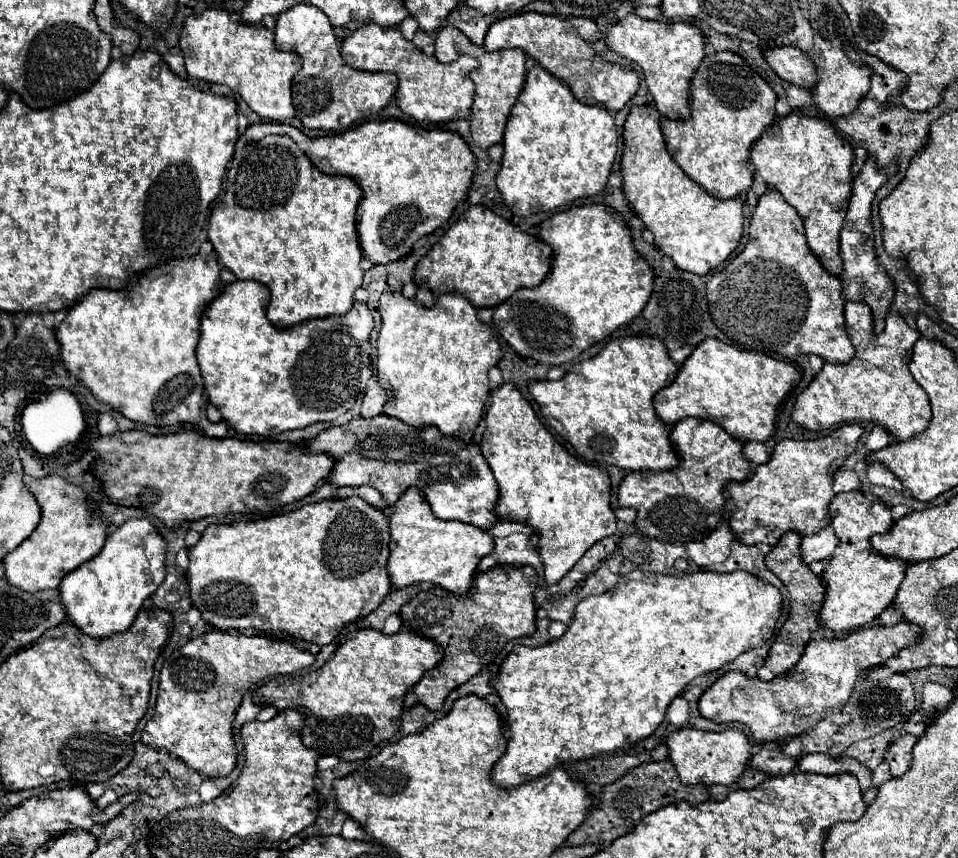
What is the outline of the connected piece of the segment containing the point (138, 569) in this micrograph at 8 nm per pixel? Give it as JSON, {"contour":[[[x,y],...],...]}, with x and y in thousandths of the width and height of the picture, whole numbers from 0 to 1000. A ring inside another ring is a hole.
{"contour":[[[136,605],[125,612],[117,624],[113,624],[106,642],[71,668],[63,679],[63,703],[67,703],[67,712],[71,712],[71,724],[92,742],[111,745],[136,733],[142,714],[146,712],[148,703],[165,686],[165,682],[173,672],[171,663],[171,645],[173,631],[163,619],[163,614],[154,605]]]}

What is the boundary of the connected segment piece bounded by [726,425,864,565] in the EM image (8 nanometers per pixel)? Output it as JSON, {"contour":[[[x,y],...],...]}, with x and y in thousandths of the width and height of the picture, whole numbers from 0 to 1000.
{"contour":[[[881,495],[868,502],[868,507],[856,512],[816,512],[810,519],[804,537],[789,544],[783,558],[775,563],[760,561],[758,572],[762,584],[766,586],[766,591],[762,593],[760,612],[766,619],[770,633],[808,635],[818,621],[831,619],[835,624],[835,642],[841,659],[846,659],[848,654],[866,652],[875,635],[864,600],[864,589],[871,579],[868,554],[894,523],[900,505],[902,498],[898,495]]]}

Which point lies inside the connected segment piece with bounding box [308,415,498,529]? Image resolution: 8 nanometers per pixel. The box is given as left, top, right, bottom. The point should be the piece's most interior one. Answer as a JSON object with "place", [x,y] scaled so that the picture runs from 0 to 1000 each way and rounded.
{"place":[400,527]}

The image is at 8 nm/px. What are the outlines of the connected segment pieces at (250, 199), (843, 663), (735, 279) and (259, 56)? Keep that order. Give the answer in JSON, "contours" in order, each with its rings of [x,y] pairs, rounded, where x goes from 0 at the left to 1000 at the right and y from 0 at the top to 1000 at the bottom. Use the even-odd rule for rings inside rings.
{"contours":[[[[280,157],[271,164],[261,164],[251,178],[244,178],[238,202],[236,202],[236,223],[230,237],[225,237],[225,241],[221,244],[221,253],[217,260],[217,279],[223,286],[223,293],[228,297],[228,304],[232,304],[232,309],[236,314],[240,314],[248,325],[263,325],[269,328],[273,332],[278,332],[282,337],[282,355],[280,355],[280,374],[290,381],[290,383],[301,383],[326,372],[340,372],[340,369],[355,369],[361,367],[367,360],[367,344],[370,339],[378,332],[378,314],[376,314],[376,304],[378,304],[378,290],[374,283],[374,274],[372,274],[372,239],[376,234],[376,225],[378,220],[372,216],[370,209],[365,206],[347,206],[347,204],[338,204],[334,202],[324,185],[311,174],[311,169],[299,160],[299,157]]],[[[942,724],[933,731],[906,731],[906,733],[896,733],[889,735],[881,742],[871,742],[871,745],[858,745],[858,747],[846,747],[831,773],[831,777],[820,784],[820,787],[810,787],[806,794],[793,794],[793,791],[781,791],[772,782],[762,782],[749,789],[731,812],[729,817],[729,829],[735,838],[745,840],[745,843],[756,843],[756,845],[775,845],[781,847],[785,854],[785,861],[789,866],[812,866],[812,864],[823,864],[827,859],[835,859],[843,854],[856,838],[864,836],[868,829],[877,829],[881,819],[885,817],[891,796],[896,787],[900,787],[908,777],[916,777],[923,770],[927,770],[931,763],[935,763],[939,756],[954,752],[956,745],[960,745],[960,731],[952,728],[948,724]]],[[[812,223],[800,225],[791,232],[783,258],[783,281],[758,314],[741,323],[737,330],[737,348],[747,381],[752,381],[762,397],[777,407],[795,409],[797,414],[806,416],[854,414],[864,423],[885,423],[891,416],[891,404],[881,379],[877,325],[868,323],[846,293],[833,246],[823,239]]],[[[213,10],[192,24],[188,57],[198,92],[240,101],[273,139],[296,141],[307,136],[303,97],[313,83],[315,69],[309,62],[290,59],[280,34],[242,24],[240,15],[234,10]]]]}

